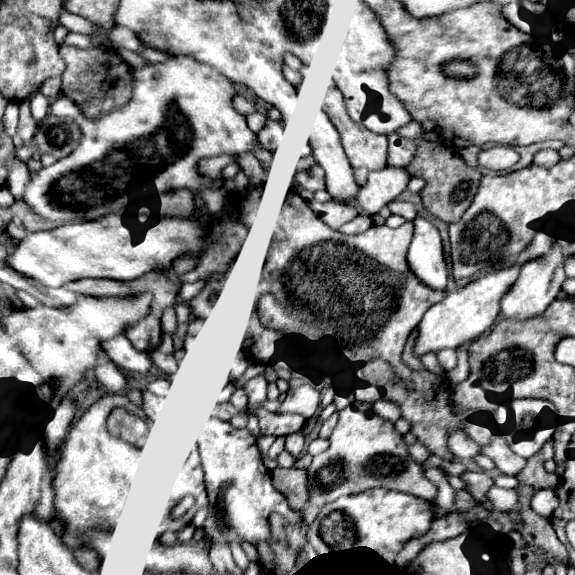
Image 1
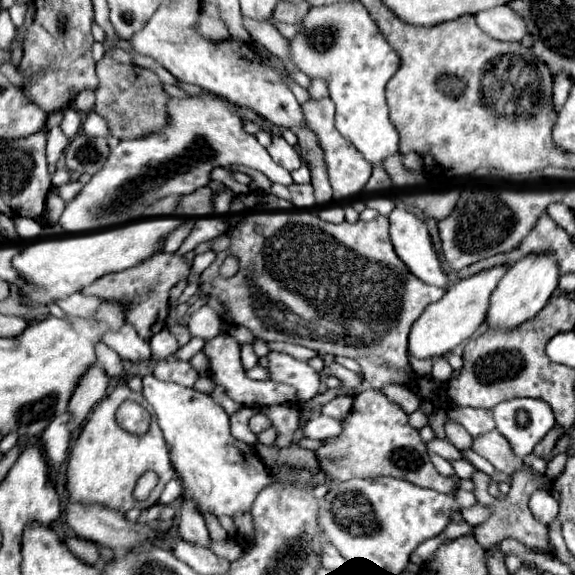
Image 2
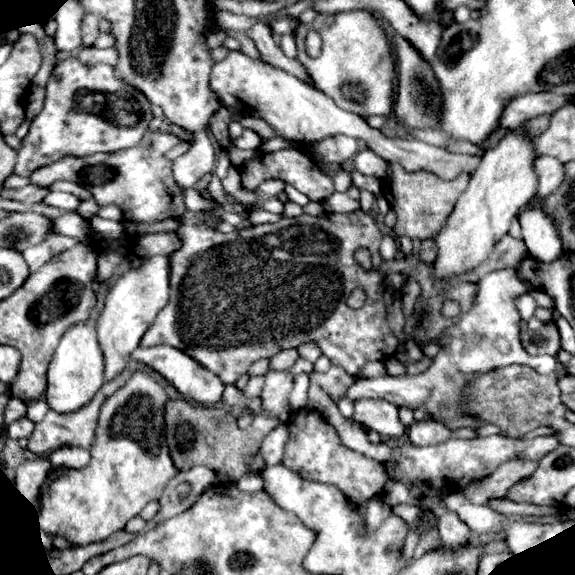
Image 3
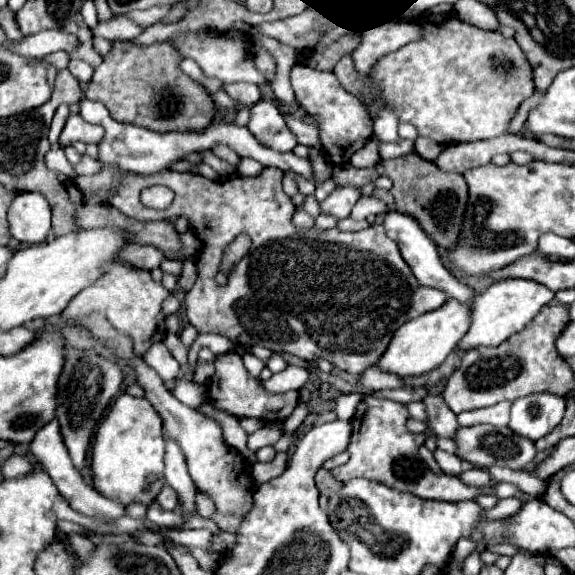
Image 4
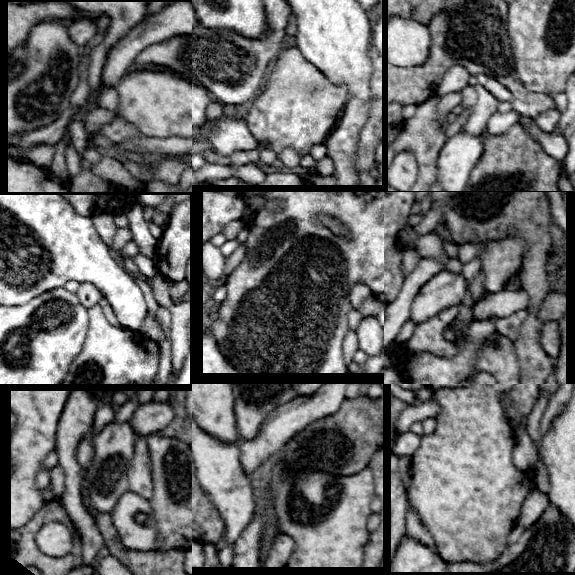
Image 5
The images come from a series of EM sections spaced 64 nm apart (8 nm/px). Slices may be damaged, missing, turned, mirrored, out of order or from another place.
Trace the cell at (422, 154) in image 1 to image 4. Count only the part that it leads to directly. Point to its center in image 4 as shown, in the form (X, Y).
(437, 199)

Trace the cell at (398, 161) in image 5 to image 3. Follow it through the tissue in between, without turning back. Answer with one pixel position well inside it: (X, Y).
(450, 308)

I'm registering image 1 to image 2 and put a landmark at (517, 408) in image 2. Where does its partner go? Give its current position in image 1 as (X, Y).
(522, 406)

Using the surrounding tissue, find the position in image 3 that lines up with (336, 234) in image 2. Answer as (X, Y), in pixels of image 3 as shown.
(269, 346)

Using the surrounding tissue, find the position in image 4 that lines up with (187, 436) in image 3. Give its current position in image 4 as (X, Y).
(441, 199)

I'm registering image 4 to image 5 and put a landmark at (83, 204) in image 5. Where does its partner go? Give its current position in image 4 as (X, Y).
(237, 502)

